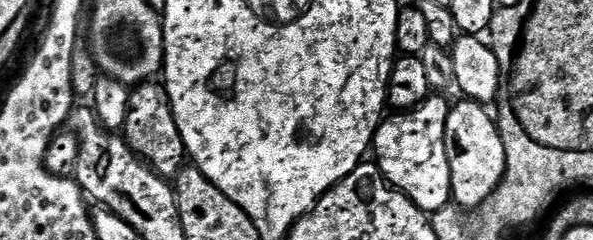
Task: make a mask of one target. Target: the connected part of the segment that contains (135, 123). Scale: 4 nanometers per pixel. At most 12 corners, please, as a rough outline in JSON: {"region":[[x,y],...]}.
{"region":[[166,84],[131,89],[121,133],[160,177],[185,168],[187,148]]}

